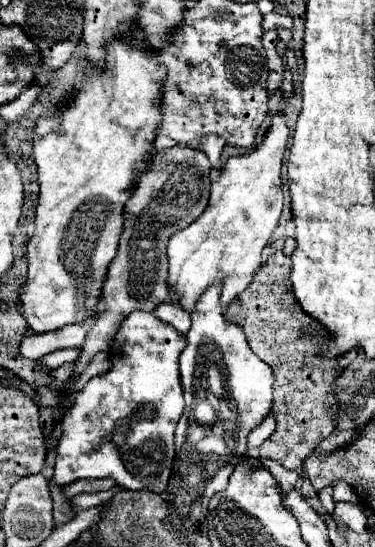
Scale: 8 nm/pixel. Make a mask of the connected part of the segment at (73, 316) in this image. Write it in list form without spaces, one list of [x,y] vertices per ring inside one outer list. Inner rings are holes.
[[[122,40],[108,42],[106,64],[104,74],[96,74],[90,68],[80,92],[64,104],[62,112],[54,116],[42,114],[34,130],[32,140],[38,164],[40,198],[36,208],[36,230],[28,242],[28,280],[20,290],[20,312],[34,334],[82,322],[98,304],[108,264],[116,256],[124,204],[132,192],[138,172],[148,166],[148,158],[154,152],[154,128],[160,122],[156,104],[160,102],[164,66],[150,58],[148,50]]]

